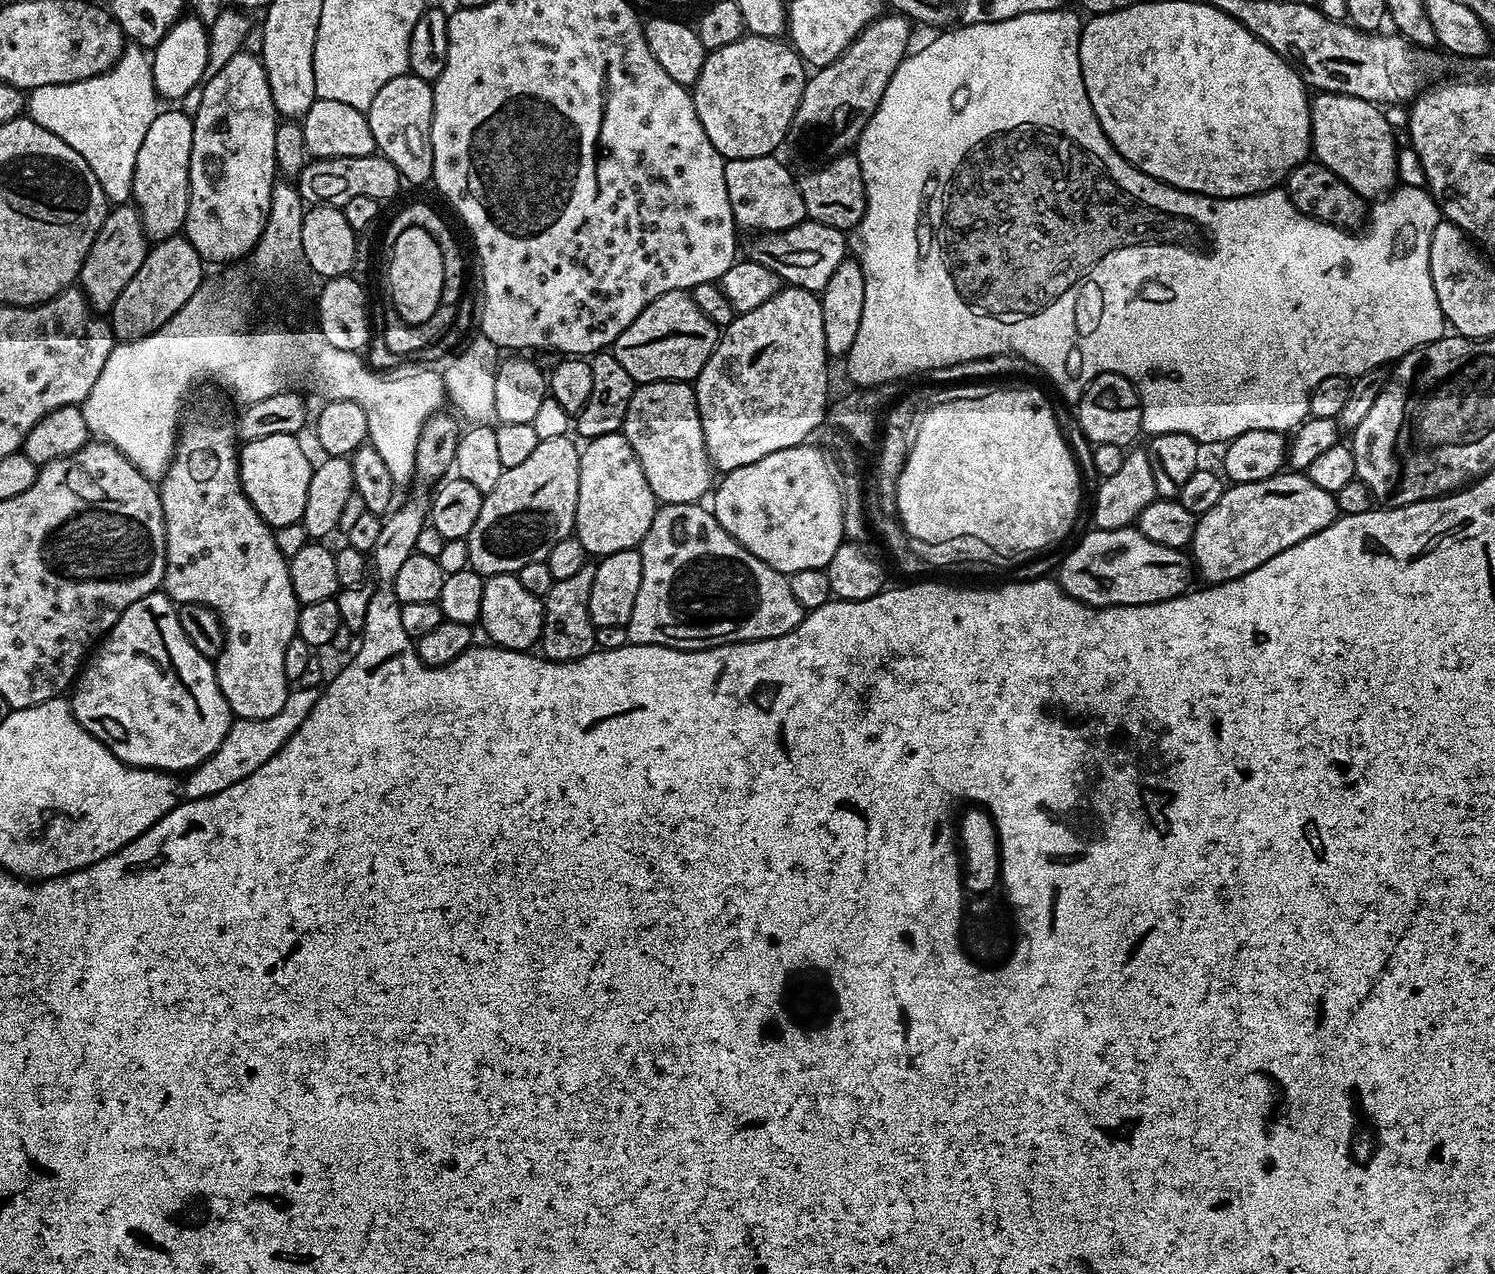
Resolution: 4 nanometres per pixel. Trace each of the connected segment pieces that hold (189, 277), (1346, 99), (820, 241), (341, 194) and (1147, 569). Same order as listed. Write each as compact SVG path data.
M177 234L155 241L142 266L138 266L138 274L126 282L126 290L122 290L118 302L114 302L110 313L113 337L120 342L137 340L166 326L166 322L170 322L170 318L174 318L174 314L178 314L178 310L196 295L198 286L205 283L204 268L205 261L201 260L198 250L190 246L187 236Z
M1333 92L1313 95L1311 155L1325 164L1359 196L1380 198L1393 191L1396 180L1396 140L1381 109L1362 98Z
M806 218L802 223L790 226L786 230L760 234L755 239L756 241L749 246L748 252L746 252L747 259L774 270L774 274L778 274L785 285L810 290L817 294L824 290L826 282L830 282L830 277L833 276L834 270L838 270L838 266L846 258L845 233L840 232L834 226L826 226L817 220Z
M330 156L316 158L300 171L295 187L300 192L305 205L315 206L325 204L331 208L342 209L350 198L369 197L385 202L396 196L396 191L402 187L402 181L394 162L385 156Z
M1129 526L1127 528L1115 528L1114 530L1106 530L1105 528L1096 528L1091 530L1076 544L1076 549L1065 558L1060 564L1060 576L1058 575L1058 583L1063 588L1066 595L1074 598L1083 604L1089 604L1091 608L1109 608L1112 604L1153 604L1154 602L1162 602L1163 600L1172 600L1175 596L1182 596L1189 591L1188 584L1194 580L1194 565L1187 551L1171 548L1170 546L1158 546L1158 542L1150 542L1150 538L1146 538L1146 534L1142 534L1139 527Z

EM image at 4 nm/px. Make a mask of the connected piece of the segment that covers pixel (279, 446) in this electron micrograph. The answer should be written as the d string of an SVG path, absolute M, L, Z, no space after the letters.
M270 434L270 438L249 440L239 449L240 485L254 510L275 530L303 521L306 490L310 490L313 461L308 461L299 439L290 434Z

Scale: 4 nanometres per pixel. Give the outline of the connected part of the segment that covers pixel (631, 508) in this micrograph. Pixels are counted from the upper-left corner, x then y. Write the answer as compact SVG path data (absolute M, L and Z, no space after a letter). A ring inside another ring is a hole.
M623 431L602 434L587 441L580 448L578 506L574 535L582 542L589 557L603 558L610 554L618 554L622 550L639 549L640 543L646 538L646 530L650 530L650 522L654 522L657 507L658 501L650 490L650 482L646 482L646 474L642 474L638 454L634 454L630 442L626 442Z

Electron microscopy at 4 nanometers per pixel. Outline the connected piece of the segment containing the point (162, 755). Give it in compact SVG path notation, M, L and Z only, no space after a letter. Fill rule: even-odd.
M163 590L146 594L146 598L138 598L138 602L133 602L132 605L126 606L126 610L122 610L118 622L114 622L114 626L87 657L86 663L71 689L70 703L74 718L78 718L80 725L91 736L98 738L98 742L102 742L122 762L133 764L135 768L156 768L160 772L173 774L187 774L202 762L206 762L206 758L210 758L210 754L214 754L214 750L218 750L218 746L222 746L228 728L234 719L230 706L218 686L215 663L209 657L204 656L198 650L198 646L194 646L194 642L190 642L190 638L186 638L186 630L182 630L180 621L180 609L176 601L168 597L167 592Z

